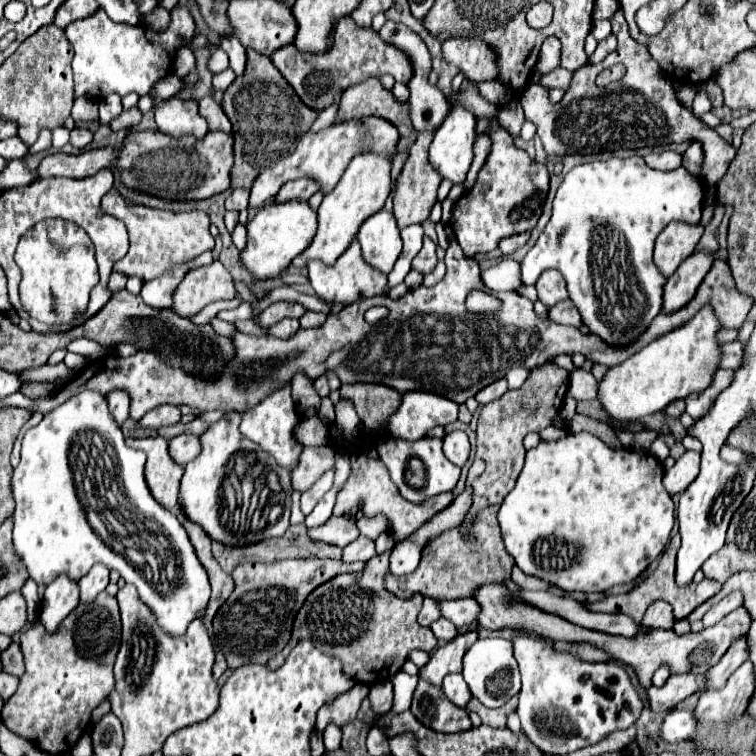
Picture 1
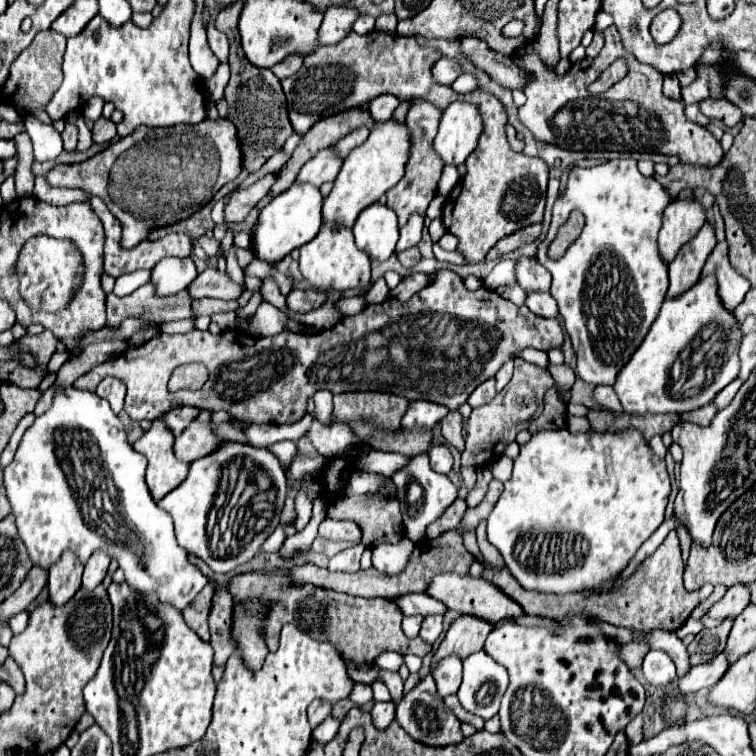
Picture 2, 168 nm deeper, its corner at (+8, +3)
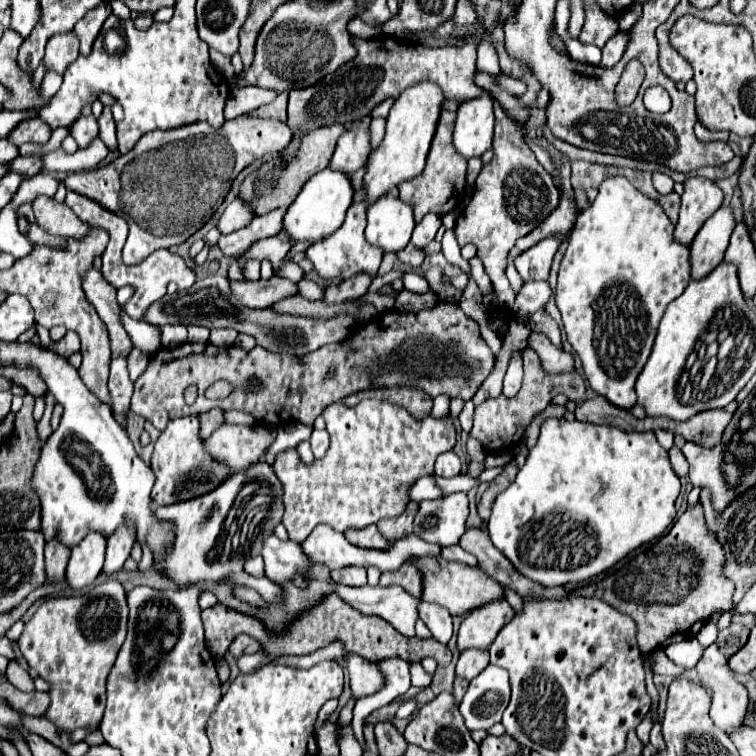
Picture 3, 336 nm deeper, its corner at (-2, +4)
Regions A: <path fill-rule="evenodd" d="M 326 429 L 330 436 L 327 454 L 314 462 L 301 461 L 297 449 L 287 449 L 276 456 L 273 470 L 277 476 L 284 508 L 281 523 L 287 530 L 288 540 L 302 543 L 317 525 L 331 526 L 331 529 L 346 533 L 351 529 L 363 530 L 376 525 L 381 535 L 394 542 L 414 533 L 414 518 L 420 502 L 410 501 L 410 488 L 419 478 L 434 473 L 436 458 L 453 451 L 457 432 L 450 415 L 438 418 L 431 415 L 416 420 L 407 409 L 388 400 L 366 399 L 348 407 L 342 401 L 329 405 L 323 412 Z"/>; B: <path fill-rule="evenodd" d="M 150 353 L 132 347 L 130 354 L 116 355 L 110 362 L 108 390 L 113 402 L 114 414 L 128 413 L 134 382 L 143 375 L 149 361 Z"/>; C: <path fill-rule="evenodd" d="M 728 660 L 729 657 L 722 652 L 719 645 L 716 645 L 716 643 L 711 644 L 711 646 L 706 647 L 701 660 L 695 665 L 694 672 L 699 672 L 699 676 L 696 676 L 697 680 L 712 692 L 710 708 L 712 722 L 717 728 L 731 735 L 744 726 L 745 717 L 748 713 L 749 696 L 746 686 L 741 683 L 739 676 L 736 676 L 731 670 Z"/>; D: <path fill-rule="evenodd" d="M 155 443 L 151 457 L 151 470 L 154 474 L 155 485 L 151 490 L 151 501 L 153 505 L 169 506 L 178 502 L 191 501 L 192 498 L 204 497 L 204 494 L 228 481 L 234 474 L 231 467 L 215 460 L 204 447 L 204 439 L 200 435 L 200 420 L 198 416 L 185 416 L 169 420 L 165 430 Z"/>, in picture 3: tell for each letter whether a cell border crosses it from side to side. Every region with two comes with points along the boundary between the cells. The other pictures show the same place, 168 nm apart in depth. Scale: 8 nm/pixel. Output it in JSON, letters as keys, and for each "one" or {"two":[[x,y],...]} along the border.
{"A":{"two":[[409,500],[404,510],[398,516],[385,517],[376,525]]},"B":{"two":[[127,356],[128,373],[133,382]]},"C":"one","D":"one"}

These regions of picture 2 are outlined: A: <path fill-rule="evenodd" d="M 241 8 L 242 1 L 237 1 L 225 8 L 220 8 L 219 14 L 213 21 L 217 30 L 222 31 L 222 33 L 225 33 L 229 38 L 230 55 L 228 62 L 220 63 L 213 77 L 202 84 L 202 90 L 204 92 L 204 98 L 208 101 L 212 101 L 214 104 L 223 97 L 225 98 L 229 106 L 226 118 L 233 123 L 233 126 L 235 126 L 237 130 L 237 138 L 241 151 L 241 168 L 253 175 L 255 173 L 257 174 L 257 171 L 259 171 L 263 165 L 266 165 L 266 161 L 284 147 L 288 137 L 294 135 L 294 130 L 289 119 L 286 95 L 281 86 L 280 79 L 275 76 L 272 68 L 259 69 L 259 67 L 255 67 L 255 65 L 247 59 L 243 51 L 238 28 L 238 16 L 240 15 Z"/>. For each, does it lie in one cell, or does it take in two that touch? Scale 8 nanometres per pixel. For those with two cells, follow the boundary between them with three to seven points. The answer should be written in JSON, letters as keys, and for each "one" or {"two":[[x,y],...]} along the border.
{"A":{"two":[[228,62],[229,77],[223,90],[224,96]]}}

